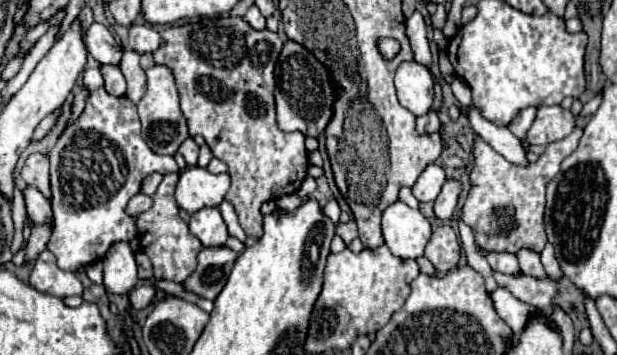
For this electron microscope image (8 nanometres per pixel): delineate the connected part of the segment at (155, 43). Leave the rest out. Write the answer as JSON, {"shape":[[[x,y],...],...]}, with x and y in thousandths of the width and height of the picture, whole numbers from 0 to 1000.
{"shape":[[[219,65],[209,82],[209,132],[222,149],[248,149],[261,127],[261,99],[238,65]]]}

